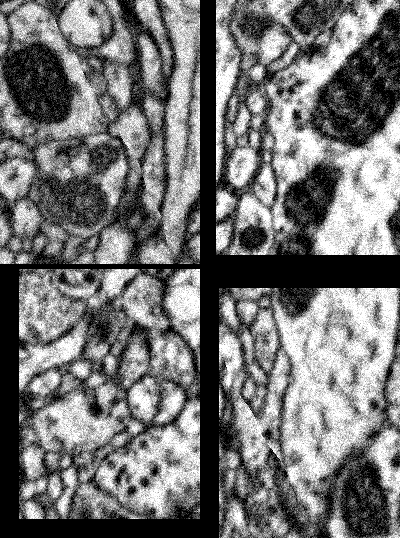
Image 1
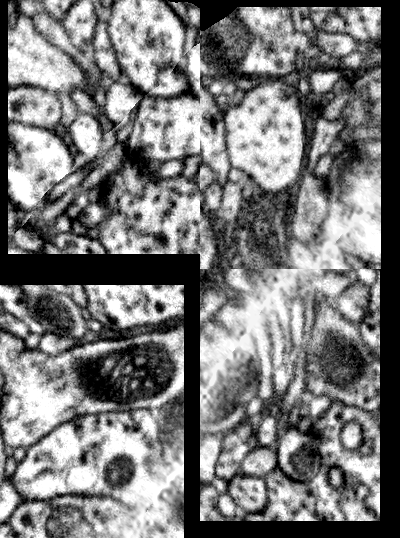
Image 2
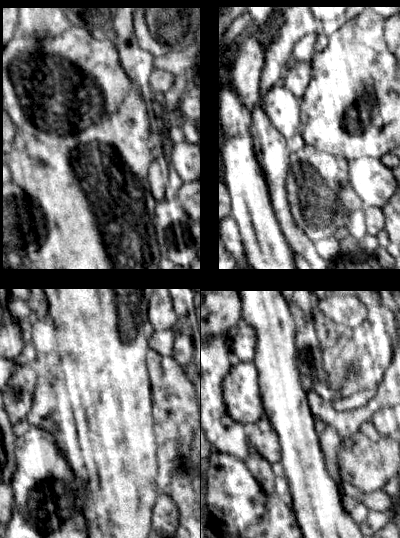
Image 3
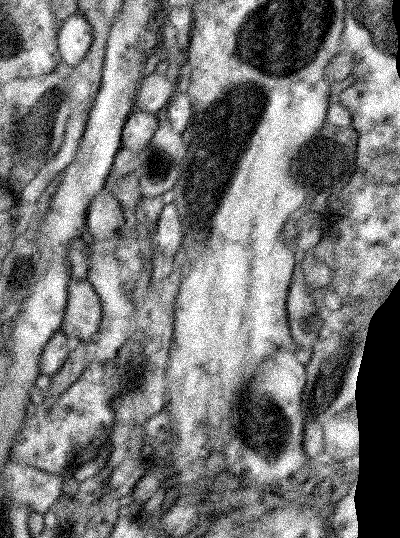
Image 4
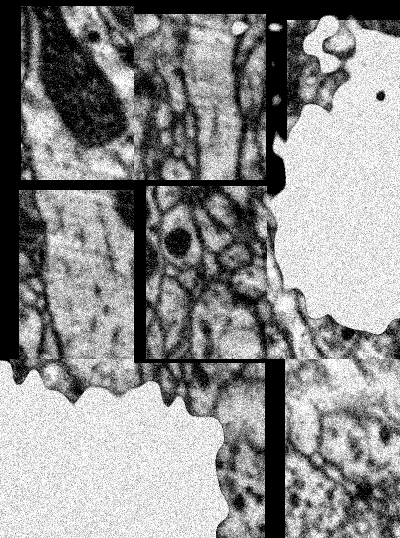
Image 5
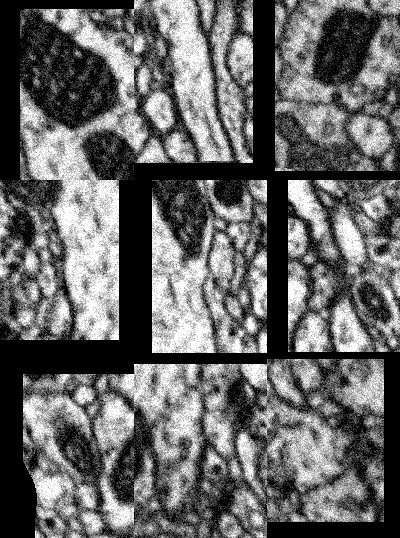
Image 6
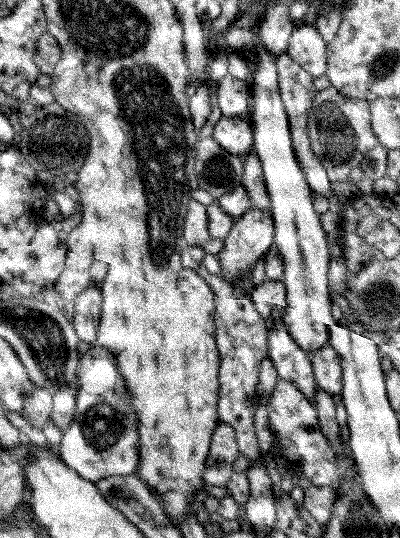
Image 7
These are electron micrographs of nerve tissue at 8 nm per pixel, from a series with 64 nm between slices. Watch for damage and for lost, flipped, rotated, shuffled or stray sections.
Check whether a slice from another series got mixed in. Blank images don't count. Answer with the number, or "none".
2

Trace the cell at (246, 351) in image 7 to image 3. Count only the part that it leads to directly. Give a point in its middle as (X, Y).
(174, 407)

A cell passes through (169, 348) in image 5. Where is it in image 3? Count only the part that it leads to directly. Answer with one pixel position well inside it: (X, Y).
(161, 317)

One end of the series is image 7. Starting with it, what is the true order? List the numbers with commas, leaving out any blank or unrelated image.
7, 3, 4, 6, 1, 5

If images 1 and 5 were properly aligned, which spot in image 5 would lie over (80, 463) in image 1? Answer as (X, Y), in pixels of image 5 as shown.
(373, 496)

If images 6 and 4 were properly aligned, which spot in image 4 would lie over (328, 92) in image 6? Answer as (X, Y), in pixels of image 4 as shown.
(12, 64)

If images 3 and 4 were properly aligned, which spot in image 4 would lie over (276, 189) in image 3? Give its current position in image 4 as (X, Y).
(76, 119)

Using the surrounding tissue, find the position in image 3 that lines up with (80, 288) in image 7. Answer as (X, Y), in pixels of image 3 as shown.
(14, 375)

